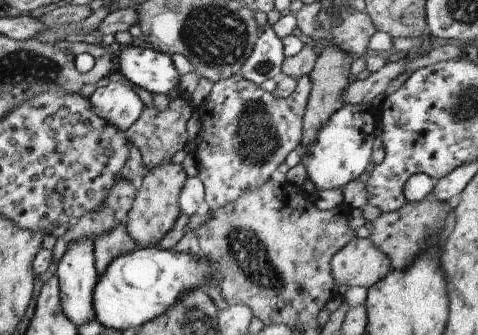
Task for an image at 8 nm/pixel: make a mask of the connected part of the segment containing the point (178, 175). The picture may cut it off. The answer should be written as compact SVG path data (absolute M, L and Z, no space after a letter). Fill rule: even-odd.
M166 163L157 164L145 173L139 190L134 194L134 200L126 217L125 232L129 238L141 246L142 249L155 247L157 242L173 228L175 220L180 216L178 208L178 197L185 184L186 175L179 164Z

